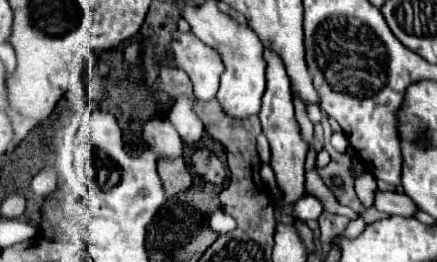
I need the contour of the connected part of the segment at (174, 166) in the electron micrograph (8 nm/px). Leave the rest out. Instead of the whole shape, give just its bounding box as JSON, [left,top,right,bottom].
[157,158,191,198]

